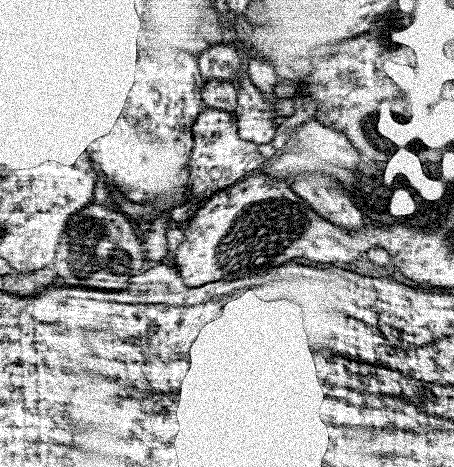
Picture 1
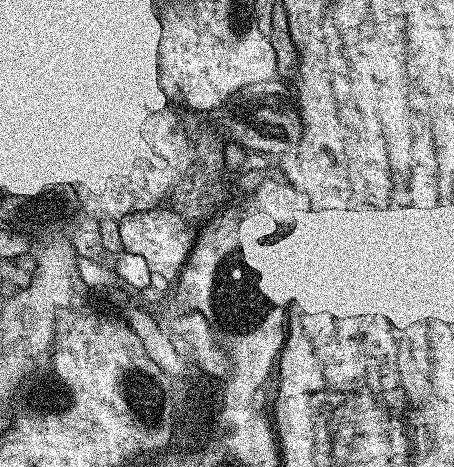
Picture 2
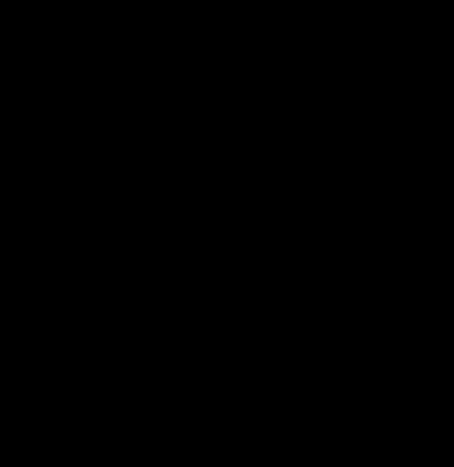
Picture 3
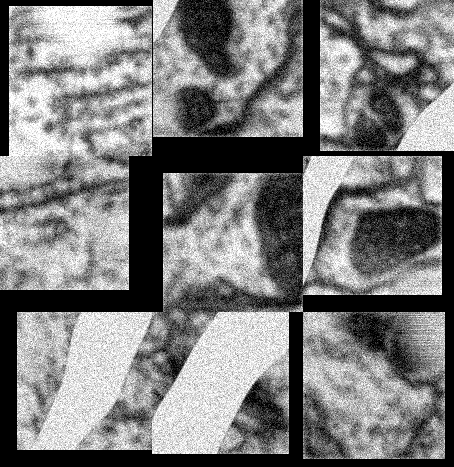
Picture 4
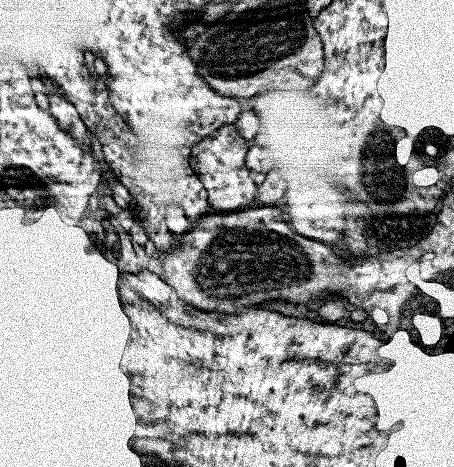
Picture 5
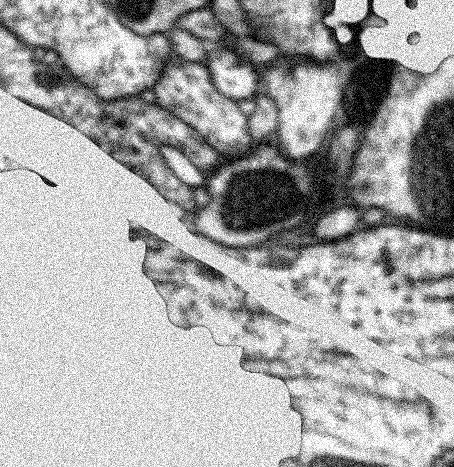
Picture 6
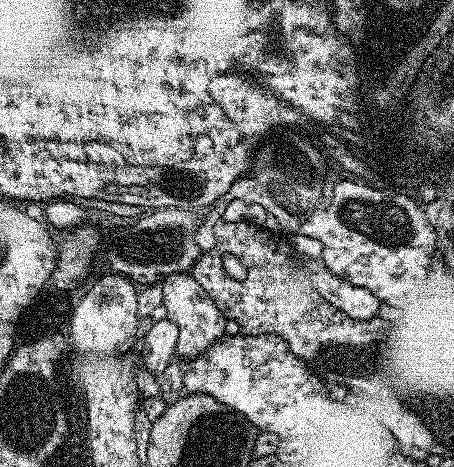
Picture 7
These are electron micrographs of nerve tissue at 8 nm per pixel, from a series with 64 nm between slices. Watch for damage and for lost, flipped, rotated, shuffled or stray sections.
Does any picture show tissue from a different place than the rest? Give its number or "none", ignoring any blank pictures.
none

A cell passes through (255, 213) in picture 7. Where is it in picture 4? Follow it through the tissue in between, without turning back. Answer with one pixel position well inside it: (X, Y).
(430, 94)

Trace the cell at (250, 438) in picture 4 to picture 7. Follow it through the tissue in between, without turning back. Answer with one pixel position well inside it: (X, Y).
(147, 302)

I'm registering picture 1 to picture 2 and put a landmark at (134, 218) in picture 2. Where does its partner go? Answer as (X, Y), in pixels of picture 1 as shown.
(200, 129)

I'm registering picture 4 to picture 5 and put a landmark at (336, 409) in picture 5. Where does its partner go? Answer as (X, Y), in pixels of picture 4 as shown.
(80, 176)

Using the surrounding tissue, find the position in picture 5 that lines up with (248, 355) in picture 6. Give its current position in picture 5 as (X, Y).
(212, 421)

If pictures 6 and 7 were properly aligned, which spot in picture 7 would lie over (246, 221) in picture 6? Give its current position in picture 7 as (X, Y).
(160, 228)

